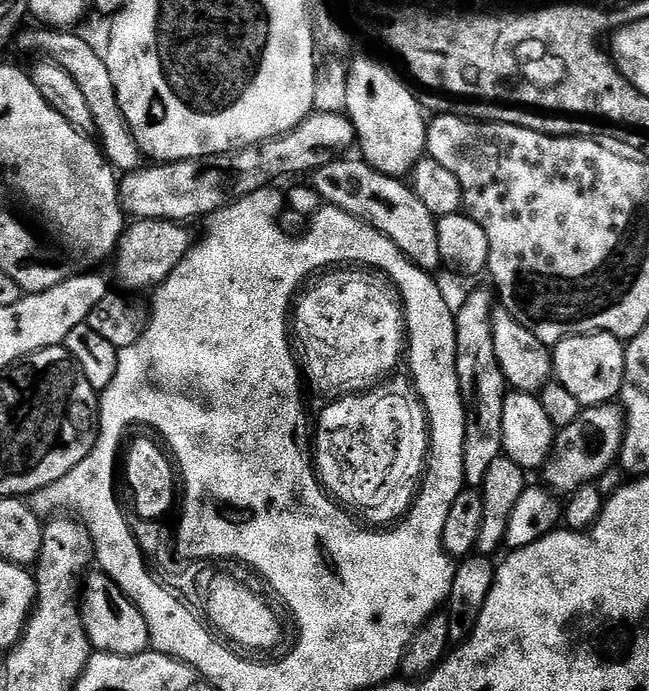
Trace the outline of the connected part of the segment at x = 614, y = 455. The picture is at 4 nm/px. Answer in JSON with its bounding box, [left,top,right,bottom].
[542,403,625,494]

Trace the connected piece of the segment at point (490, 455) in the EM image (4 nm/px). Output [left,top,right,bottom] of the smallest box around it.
[455,292,506,486]

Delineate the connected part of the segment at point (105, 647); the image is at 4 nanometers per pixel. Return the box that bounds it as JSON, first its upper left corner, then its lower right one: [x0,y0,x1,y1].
[80,570,152,656]

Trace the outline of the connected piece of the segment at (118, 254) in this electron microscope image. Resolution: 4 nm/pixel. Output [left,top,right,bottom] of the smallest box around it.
[114,220,194,289]

